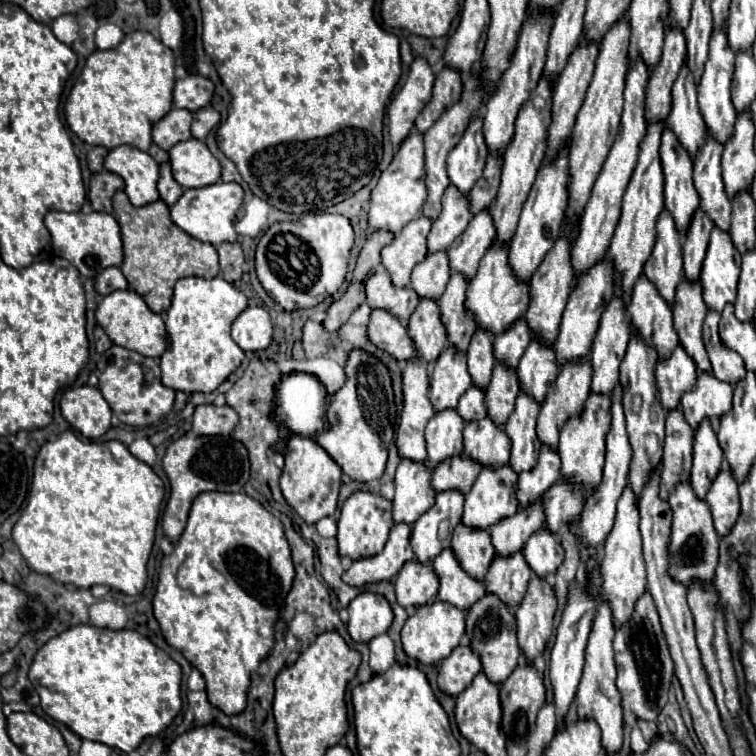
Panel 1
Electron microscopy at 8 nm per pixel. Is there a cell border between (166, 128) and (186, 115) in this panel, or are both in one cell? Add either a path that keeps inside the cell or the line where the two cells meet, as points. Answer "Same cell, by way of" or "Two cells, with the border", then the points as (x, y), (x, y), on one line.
Same cell, by way of (166, 123)

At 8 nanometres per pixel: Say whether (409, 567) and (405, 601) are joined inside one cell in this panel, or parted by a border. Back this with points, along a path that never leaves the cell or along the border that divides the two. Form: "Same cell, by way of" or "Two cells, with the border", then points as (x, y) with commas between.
Same cell, by way of (413, 597)

